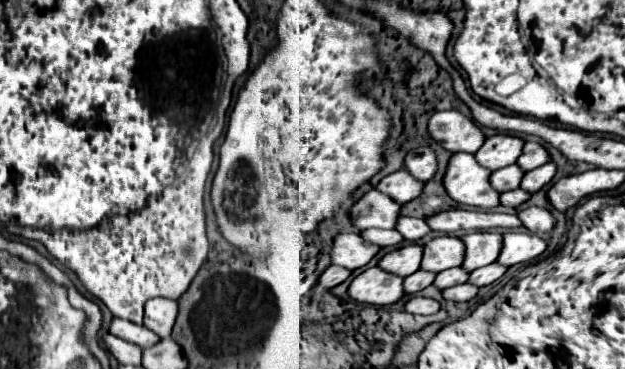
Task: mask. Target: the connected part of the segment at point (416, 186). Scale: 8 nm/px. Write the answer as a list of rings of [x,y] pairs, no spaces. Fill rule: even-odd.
[[[399,170],[391,176],[385,176],[379,182],[377,190],[381,190],[383,194],[391,196],[393,200],[405,204],[405,202],[411,202],[423,194],[423,182],[415,180],[407,170]]]

